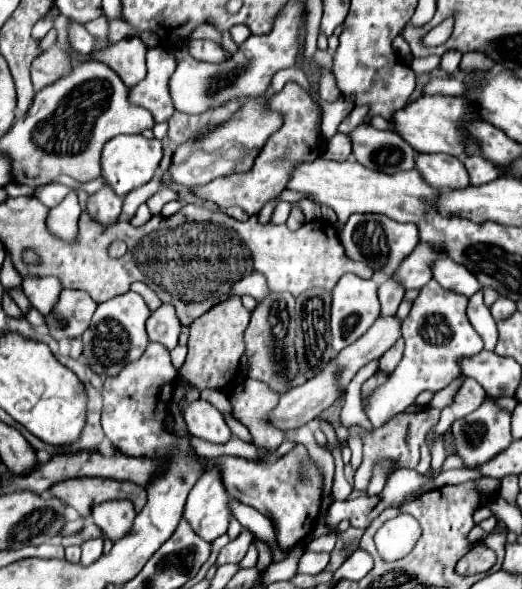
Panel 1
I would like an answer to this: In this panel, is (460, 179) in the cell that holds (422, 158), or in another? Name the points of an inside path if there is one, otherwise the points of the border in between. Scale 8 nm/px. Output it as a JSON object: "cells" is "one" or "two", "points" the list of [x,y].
{"cells":"one","points":[[441,167]]}

